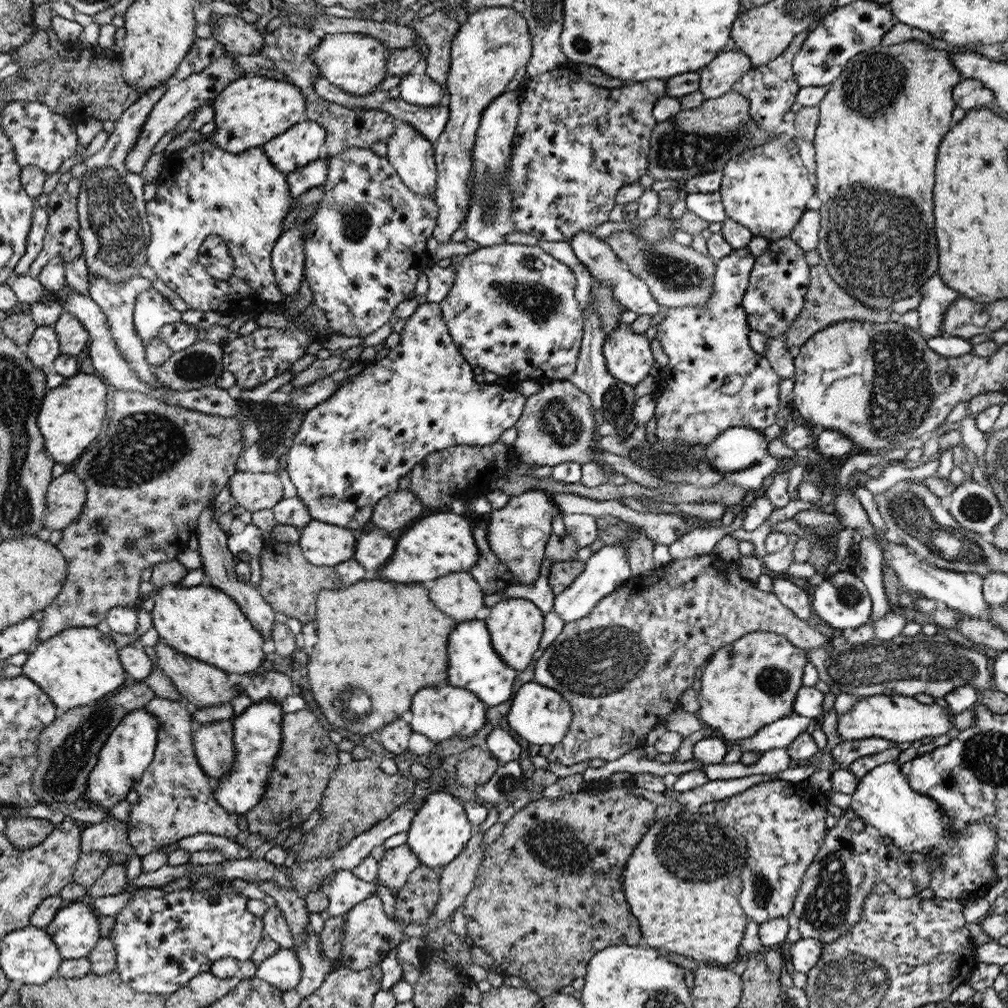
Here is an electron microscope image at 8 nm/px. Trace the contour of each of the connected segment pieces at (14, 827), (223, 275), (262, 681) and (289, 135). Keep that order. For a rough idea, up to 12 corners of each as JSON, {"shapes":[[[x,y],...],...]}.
{"shapes":[[[44,818],[5,819],[4,834],[19,849],[42,842],[55,827]],[[218,234],[204,240],[199,260],[219,280],[235,273],[235,261]],[[268,671],[251,679],[244,694],[252,704],[282,702],[292,694],[292,680]],[[306,119],[262,148],[287,175],[322,158],[327,132]]]}

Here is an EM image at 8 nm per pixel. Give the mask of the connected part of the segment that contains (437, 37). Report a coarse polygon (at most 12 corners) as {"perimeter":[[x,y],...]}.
{"perimeter":[[446,12],[416,15],[428,47],[425,74],[446,88],[452,41],[460,29]]}

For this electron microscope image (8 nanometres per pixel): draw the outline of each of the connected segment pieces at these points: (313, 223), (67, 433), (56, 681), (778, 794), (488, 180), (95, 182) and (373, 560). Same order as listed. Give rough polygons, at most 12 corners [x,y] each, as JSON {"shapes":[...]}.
{"shapes":[[[329,157],[305,278],[333,333],[388,323],[434,264],[432,195]],[[80,372],[48,391],[48,456],[68,466],[95,442],[111,390]],[[104,627],[72,628],[31,650],[22,674],[58,708],[124,684]],[[760,782],[717,801],[746,840],[739,906],[792,914],[829,830],[825,793]],[[524,89],[484,109],[472,150],[466,236],[486,248],[516,232],[505,184]],[[171,82],[141,94],[83,162],[82,255],[111,282],[138,276],[151,241],[145,183],[127,170]],[[377,529],[356,538],[354,558],[372,580],[394,554],[396,539]]]}

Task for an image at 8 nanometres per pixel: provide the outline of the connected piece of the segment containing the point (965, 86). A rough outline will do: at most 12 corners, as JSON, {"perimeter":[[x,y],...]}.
{"perimeter":[[962,79],[952,96],[962,110],[994,102],[994,91],[982,81]]}

